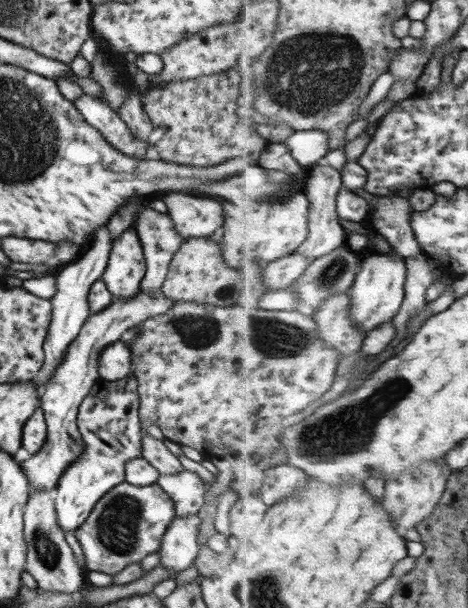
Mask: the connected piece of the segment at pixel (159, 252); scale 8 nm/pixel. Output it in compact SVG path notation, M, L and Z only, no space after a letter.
M143 205L132 225L142 247L145 273L139 287L152 296L160 289L173 254L179 249L182 237L177 235L174 225L166 213L159 213Z

